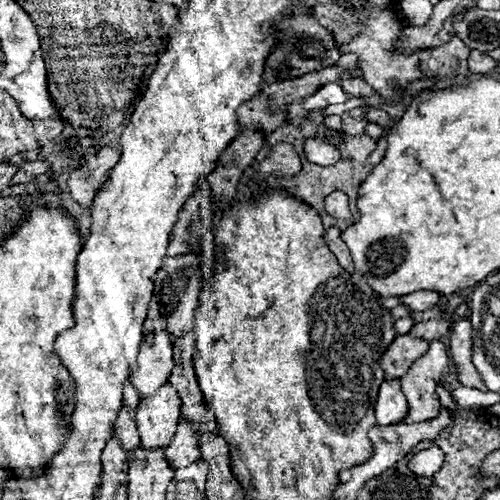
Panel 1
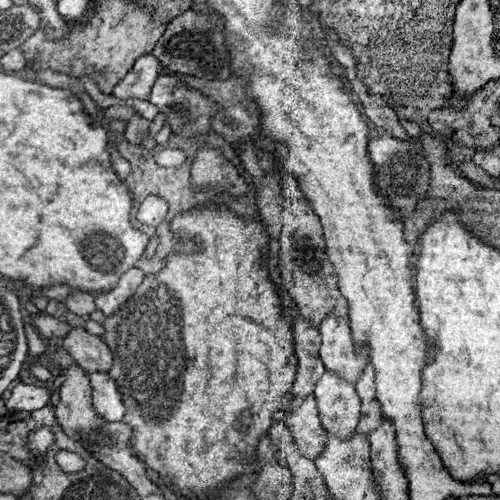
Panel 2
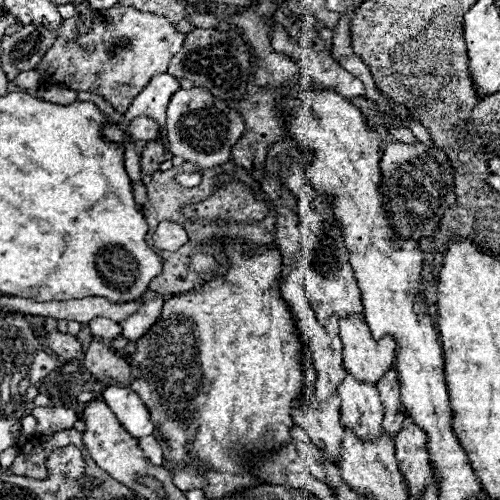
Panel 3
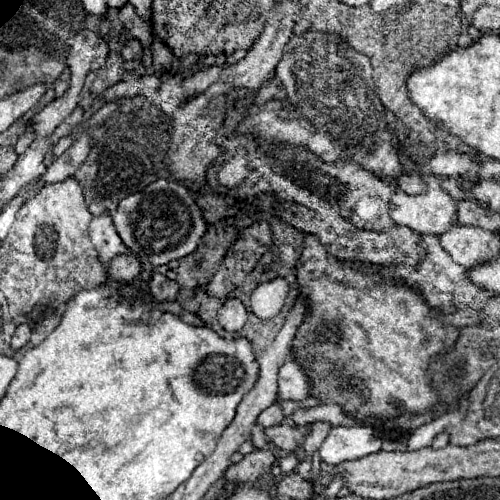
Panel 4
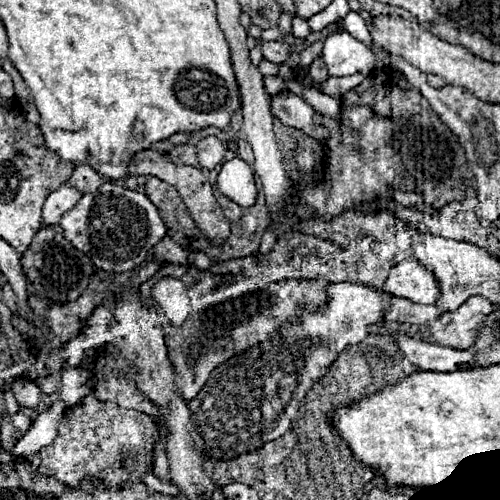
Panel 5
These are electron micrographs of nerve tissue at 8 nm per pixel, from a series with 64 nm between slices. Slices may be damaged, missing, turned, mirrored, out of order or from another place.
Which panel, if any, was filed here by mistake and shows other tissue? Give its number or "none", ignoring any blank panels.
none

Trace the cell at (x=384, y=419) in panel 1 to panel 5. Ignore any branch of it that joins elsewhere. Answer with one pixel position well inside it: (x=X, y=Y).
(x=343, y=56)

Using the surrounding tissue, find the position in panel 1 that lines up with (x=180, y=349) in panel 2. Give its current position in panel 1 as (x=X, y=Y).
(x=314, y=351)

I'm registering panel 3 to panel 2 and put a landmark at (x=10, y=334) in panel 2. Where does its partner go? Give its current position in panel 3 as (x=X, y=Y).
(x=32, y=357)

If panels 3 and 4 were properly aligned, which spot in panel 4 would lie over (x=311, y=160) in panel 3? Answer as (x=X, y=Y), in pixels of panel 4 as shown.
(x=247, y=152)

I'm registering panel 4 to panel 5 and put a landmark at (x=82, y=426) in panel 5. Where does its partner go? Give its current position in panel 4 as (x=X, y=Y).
(x=179, y=21)

